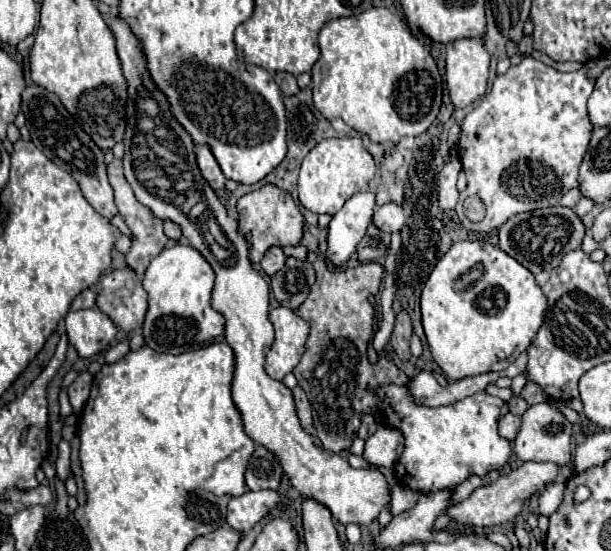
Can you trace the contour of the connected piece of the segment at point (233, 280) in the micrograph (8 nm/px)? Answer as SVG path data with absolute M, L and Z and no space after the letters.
M120 16L110 18L110 30L116 38L122 74L128 82L126 154L122 158L124 174L138 202L156 218L178 224L190 246L196 248L216 272L212 308L224 316L224 336L236 356L232 400L242 414L244 432L278 458L296 492L326 506L338 522L344 526L352 522L358 526L374 522L380 510L390 502L384 476L372 468L354 470L344 456L326 452L318 436L312 436L302 428L296 416L292 390L264 372L264 360L274 342L274 326L268 320L270 288L250 264L248 242L238 230L238 222L228 216L226 206L202 178L196 164L194 142L174 118L166 94L152 82L140 40Z

